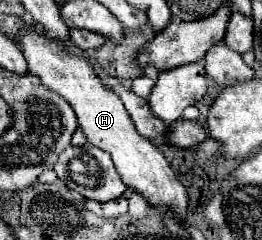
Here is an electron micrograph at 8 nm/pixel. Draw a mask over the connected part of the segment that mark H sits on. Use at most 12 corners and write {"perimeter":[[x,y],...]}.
{"perimeter":[[19,34],[29,72],[71,104],[129,188],[183,218],[185,188],[123,102],[59,42]]}

